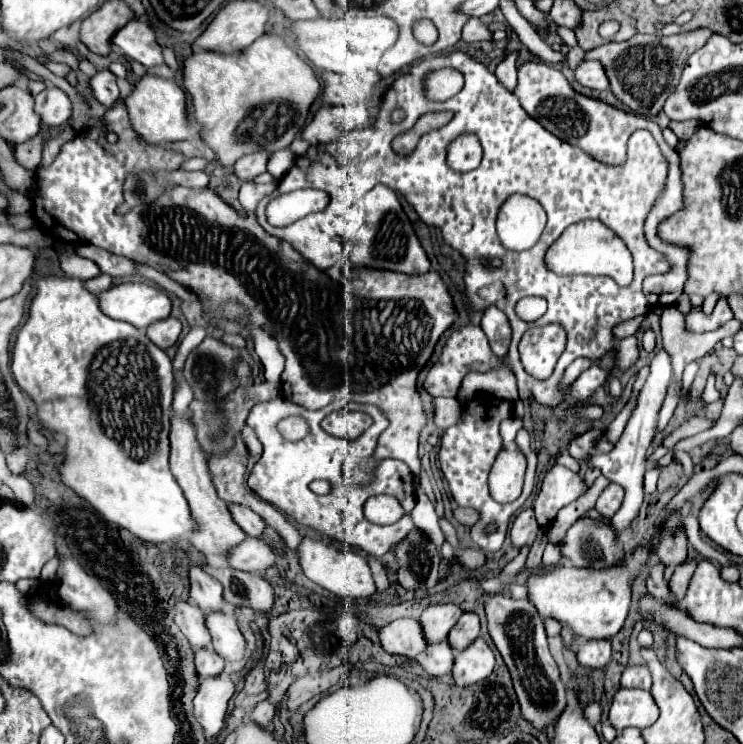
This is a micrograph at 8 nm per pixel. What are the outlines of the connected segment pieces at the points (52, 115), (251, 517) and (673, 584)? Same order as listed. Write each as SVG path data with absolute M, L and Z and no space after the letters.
M48 86L34 98L36 114L40 114L42 126L60 126L72 114L72 104L68 96L54 86Z
M228 506L230 508L230 514L232 514L232 518L234 518L234 522L248 534L248 536L254 536L254 538L258 538L260 534L262 534L262 530L264 530L264 520L258 516L258 514L254 514L250 508L246 508L246 506Z
M688 560L686 564L674 568L668 586L670 586L670 592L672 592L672 596L676 598L676 602L680 602L680 600L684 598L686 588L688 588L688 582L690 582L694 570L696 570L696 562L694 562L694 560Z

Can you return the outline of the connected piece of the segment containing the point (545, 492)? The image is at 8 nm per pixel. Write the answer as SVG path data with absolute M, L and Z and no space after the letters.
M556 464L550 466L542 482L542 494L538 494L538 498L534 500L538 524L542 528L548 528L556 518L558 510L584 496L586 490L588 486L580 474L574 474L564 466L556 466Z

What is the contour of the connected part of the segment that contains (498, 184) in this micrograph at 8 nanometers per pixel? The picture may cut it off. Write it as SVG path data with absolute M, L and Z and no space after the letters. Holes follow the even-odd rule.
M452 52L414 62L408 68L408 72L398 76L384 92L376 122L372 126L345 133L342 138L326 146L310 146L306 154L298 156L294 166L280 178L278 188L258 202L256 216L258 224L270 236L292 244L292 248L296 248L298 254L304 260L312 262L318 270L328 270L342 258L344 224L348 224L350 220L348 216L360 218L364 194L372 190L376 184L384 184L390 190L400 192L406 198L406 202L416 208L422 222L432 228L440 228L444 242L456 248L466 258L464 284L468 304L480 312L486 310L488 306L500 308L508 316L514 334L506 358L500 360L498 356L492 354L488 338L480 326L468 324L456 328L448 336L442 354L438 356L428 376L424 378L422 388L432 397L458 398L462 378L470 370L488 372L498 368L500 364L506 364L510 366L510 370L518 380L520 400L534 400L540 406L556 408L568 398L588 400L590 396L594 396L594 392L608 378L608 372L600 368L600 360L606 354L610 352L614 354L614 368L622 372L634 366L638 360L636 336L616 338L612 328L622 320L640 316L648 308L648 300L640 290L644 276L666 273L672 268L672 264L658 250L650 248L650 244L644 238L646 216L650 214L658 196L662 194L666 176L668 176L668 160L660 152L650 132L638 130L632 134L626 166L622 168L606 166L584 154L580 148L570 146L568 142L562 142L560 138L544 130L540 122L536 122L526 114L514 92L506 90L502 82L494 76L494 72L490 72L484 64L476 62L474 58L462 52ZM442 66L450 66L462 72L466 84L454 98L446 102L432 102L424 96L422 82L430 68L442 68ZM394 108L402 108L406 112L406 120L396 126L390 122L390 114ZM432 110L452 110L456 112L456 116L448 126L424 134L410 154L396 154L392 150L392 140L398 134L412 130L418 118ZM464 132L474 132L478 136L484 156L476 170L458 174L452 168L448 168L446 150L450 142ZM298 188L320 188L328 192L330 194L328 208L320 214L310 214L284 228L270 226L264 214L268 200L276 198L282 192ZM508 194L528 194L530 198L536 198L542 204L542 208L546 208L548 214L548 224L542 232L542 238L532 248L522 252L504 250L496 234L496 214L504 204L504 200L508 198ZM580 218L596 218L602 224L606 224L614 234L622 236L622 240L626 242L628 250L634 256L634 280L630 286L618 286L608 276L560 276L560 278L546 276L544 268L546 250L554 244L556 236L560 236L564 228L568 228L574 222L580 222ZM492 258L500 258L502 266L500 268L488 266ZM526 296L544 298L548 302L548 312L534 322L520 320L514 312L514 306L520 298ZM548 322L564 324L568 332L568 346L560 356L554 374L548 380L540 382L524 372L522 362L518 358L518 342L528 328L544 326ZM580 356L592 358L590 370L582 372L576 378L576 382L568 386L566 392L560 392L560 380L566 366Z

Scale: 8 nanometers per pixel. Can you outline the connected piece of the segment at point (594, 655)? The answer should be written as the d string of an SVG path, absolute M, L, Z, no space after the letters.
M590 640L578 646L576 658L584 670L594 670L604 668L610 662L610 654L612 654L610 640Z

